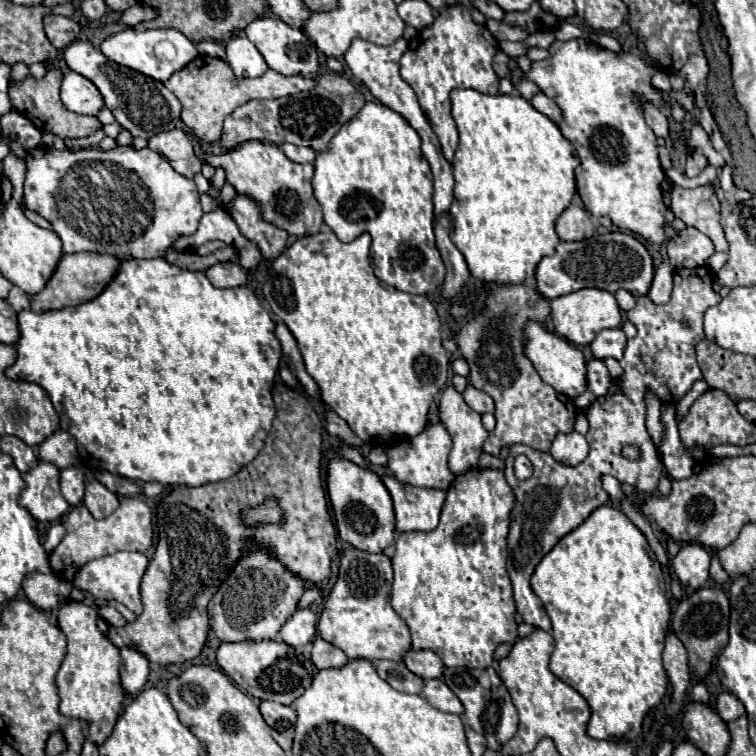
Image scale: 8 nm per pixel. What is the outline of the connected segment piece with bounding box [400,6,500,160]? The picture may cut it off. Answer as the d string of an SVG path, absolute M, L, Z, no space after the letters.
M450 6L434 20L434 24L418 32L400 60L400 76L416 92L418 102L430 120L448 160L454 158L458 146L458 130L452 116L450 92L454 88L476 88L484 94L496 94L500 82L492 68L492 58L496 52L498 40L492 36L492 32L486 26L476 24L466 6Z

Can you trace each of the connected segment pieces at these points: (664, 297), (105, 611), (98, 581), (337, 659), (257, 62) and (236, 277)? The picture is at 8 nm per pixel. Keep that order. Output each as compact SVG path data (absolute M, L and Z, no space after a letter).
M662 262L660 266L656 266L654 280L652 280L652 286L648 290L648 296L650 296L652 302L656 302L656 304L666 304L668 302L670 292L672 292L672 274L674 274L672 264Z
M104 604L102 608L98 608L98 614L100 614L108 624L112 624L112 626L124 626L124 624L126 624L126 620L122 618L122 614L120 614L116 608L108 606L108 604Z
M114 552L114 554L100 558L100 560L92 560L92 562L84 564L84 568L80 568L80 572L76 574L74 584L80 590L90 592L98 600L100 598L102 600L116 600L116 602L122 602L132 612L140 614L142 612L140 578L142 578L146 566L148 566L148 558L140 552Z
M316 636L312 646L314 646L312 648L312 662L318 670L322 670L322 668L340 668L348 662L348 656L340 648L326 642L322 636Z
M234 36L226 46L226 62L240 78L256 78L268 70L264 56L246 36Z
M218 262L206 270L206 276L216 288L234 288L246 284L246 272L238 262Z

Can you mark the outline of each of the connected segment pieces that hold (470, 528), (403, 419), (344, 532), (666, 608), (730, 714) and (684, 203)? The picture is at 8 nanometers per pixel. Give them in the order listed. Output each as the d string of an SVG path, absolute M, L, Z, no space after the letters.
M472 468L458 474L450 484L436 530L398 534L394 542L396 552L392 556L392 608L408 624L414 650L436 652L444 666L490 668L496 646L502 642L514 644L518 640L518 626L514 620L516 602L506 570L510 512L514 504L516 496L504 478L504 470Z
M318 232L312 236L304 236L298 238L292 246L288 246L280 258L276 258L272 262L268 280L264 284L264 298L270 304L272 312L290 328L290 332L294 334L298 348L304 356L304 364L308 360L306 372L316 380L318 388L320 388L320 400L324 402L324 406L328 406L334 414L338 414L342 420L348 422L350 430L364 442L378 442L378 440L388 440L388 438L414 438L418 436L424 428L426 428L426 416L430 410L430 404L434 402L434 396L444 388L446 378L448 378L448 366L450 366L450 358L448 352L442 346L442 338L440 338L440 318L436 308L430 304L430 300L426 296L414 296L414 294L406 294L400 292L396 288L384 286L372 272L370 266L370 236L362 234L358 236L354 242L344 244L336 238L334 232Z
M332 458L326 484L340 538L358 550L384 552L394 542L394 506L380 476L346 458Z
M600 506L578 528L566 534L536 566L530 580L550 620L556 648L550 656L554 676L572 686L590 706L590 738L636 742L642 722L656 708L668 690L668 674L662 666L664 636L670 624L670 604L662 566L656 560L646 536L616 506Z
M722 692L716 700L716 712L720 714L720 718L724 722L730 722L730 720L736 720L740 718L742 714L746 714L746 708L744 704L730 692Z
M672 186L672 212L680 218L686 226L692 226L706 234L718 252L728 250L728 242L722 232L720 222L720 202L714 188L698 186L698 188L680 188Z

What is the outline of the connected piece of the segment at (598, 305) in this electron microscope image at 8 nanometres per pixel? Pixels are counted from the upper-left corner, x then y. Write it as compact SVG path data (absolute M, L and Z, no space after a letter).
M582 288L582 290L570 292L570 294L558 296L550 302L550 308L552 308L550 318L554 322L556 332L578 346L590 344L600 330L618 328L622 322L622 314L620 314L620 306L616 302L616 296L612 292L600 290L600 288Z

